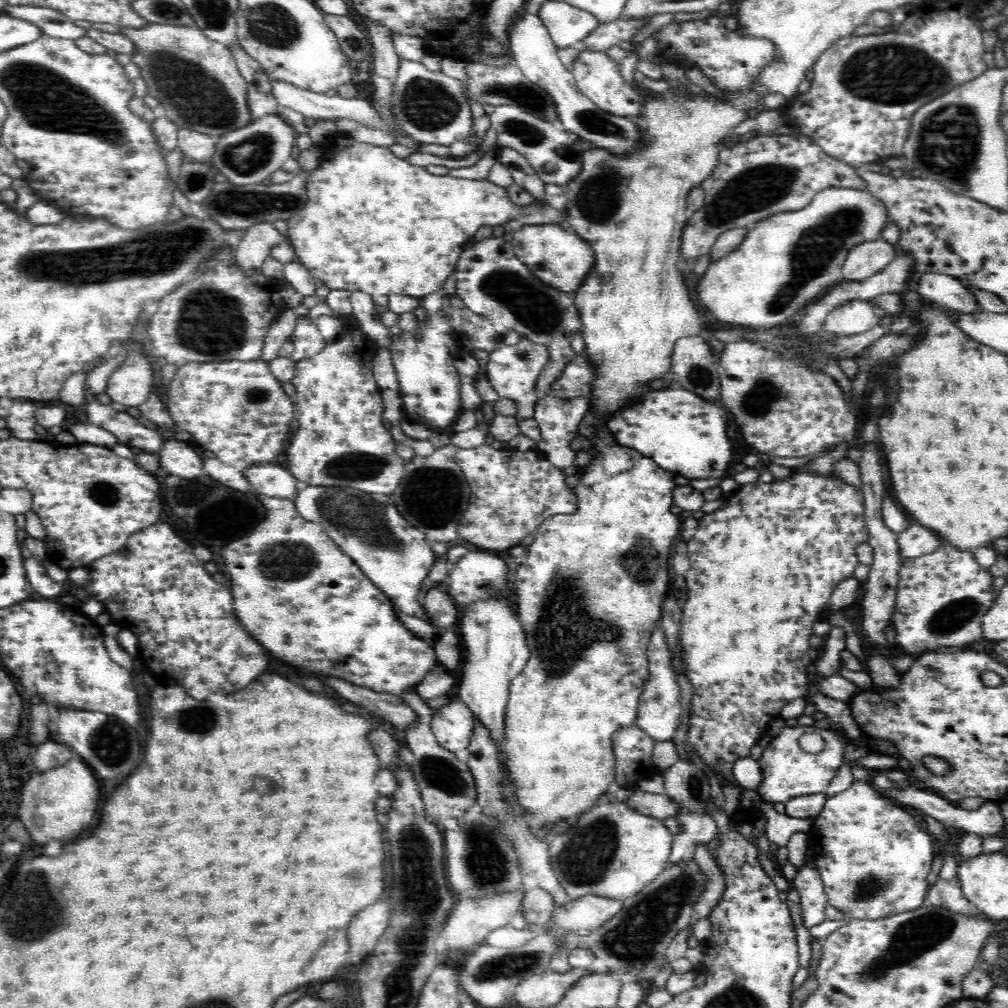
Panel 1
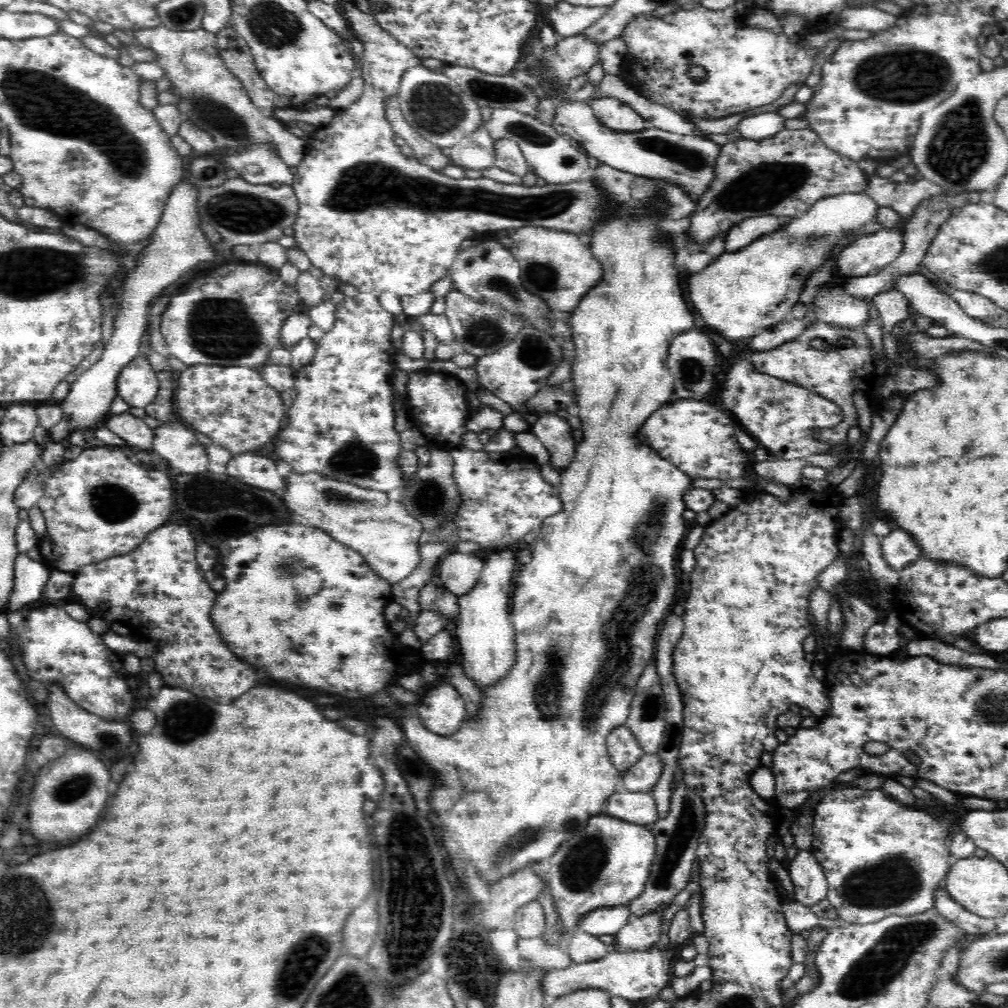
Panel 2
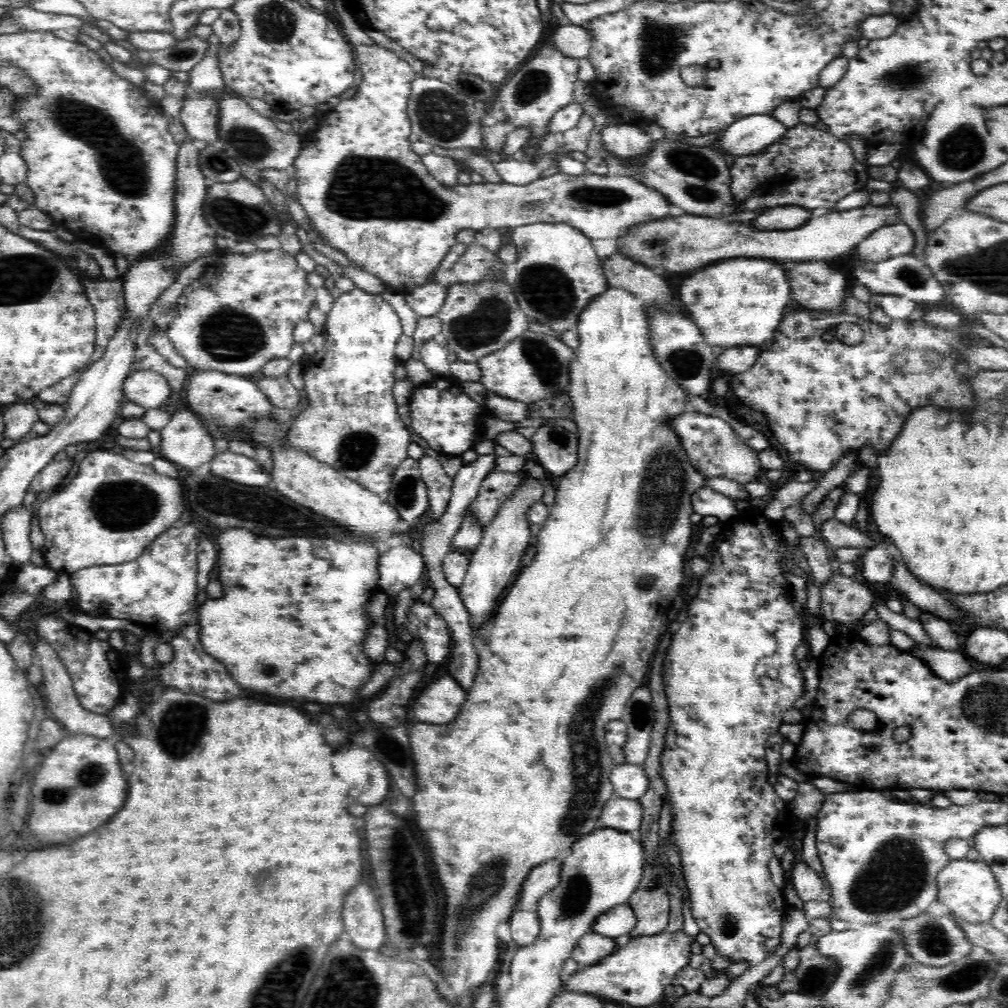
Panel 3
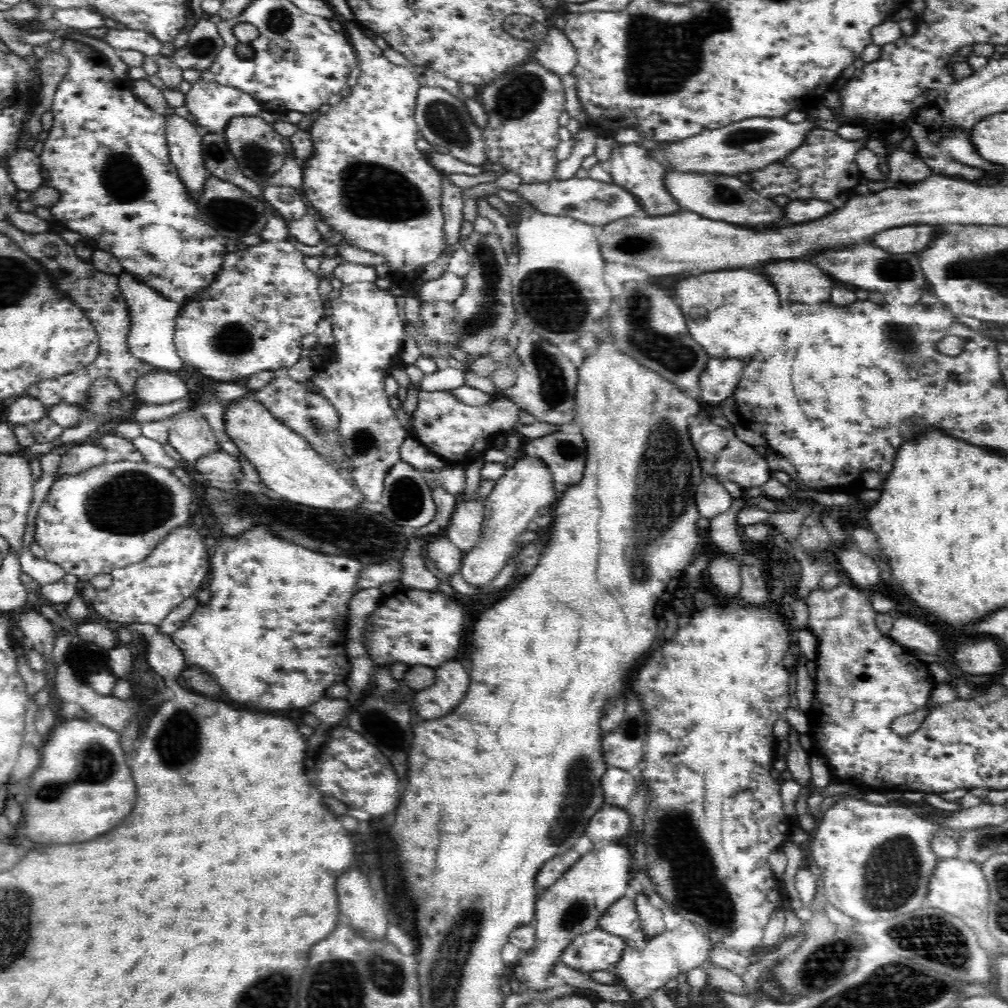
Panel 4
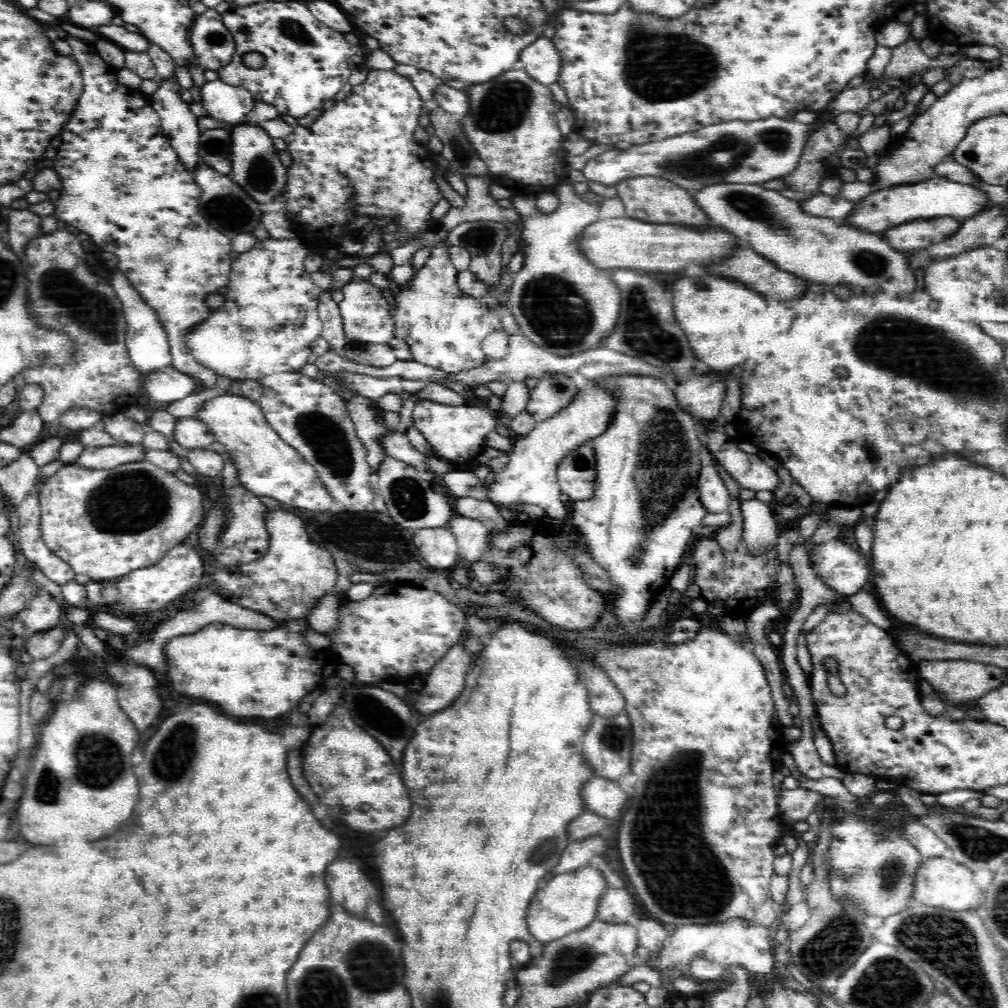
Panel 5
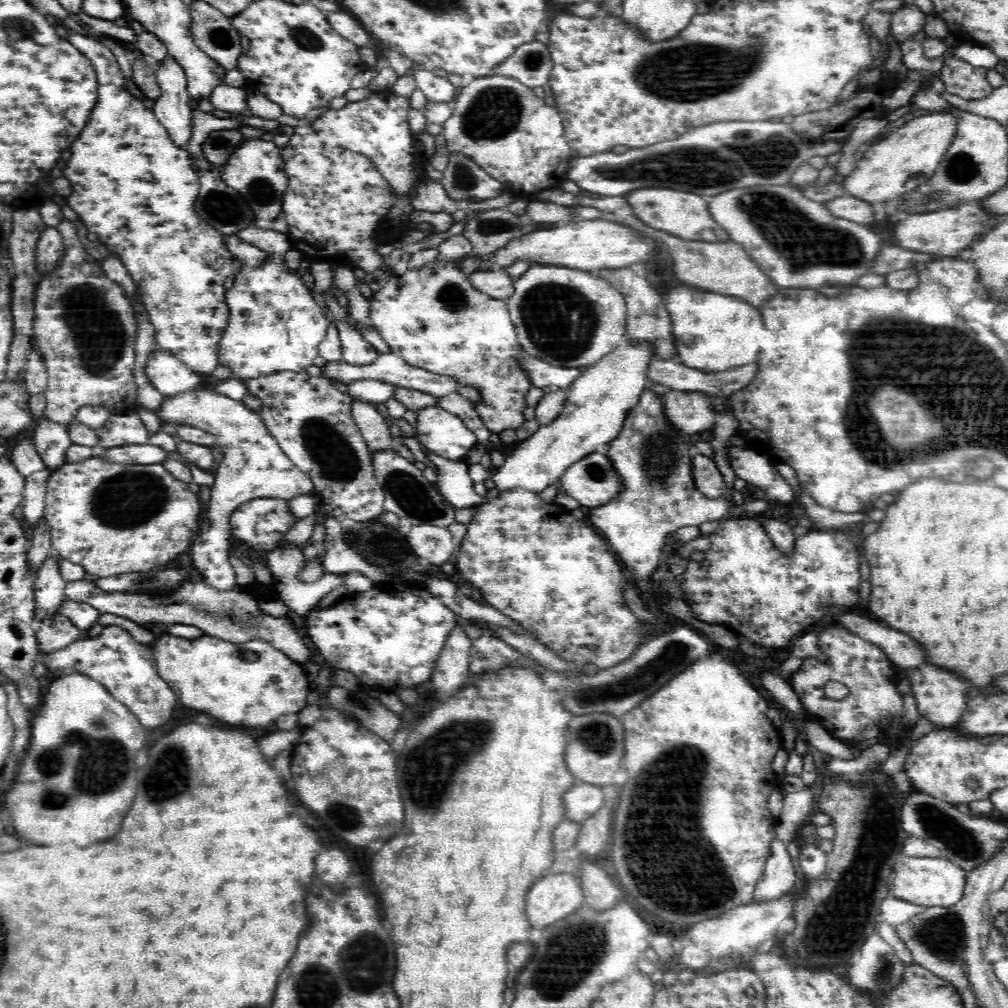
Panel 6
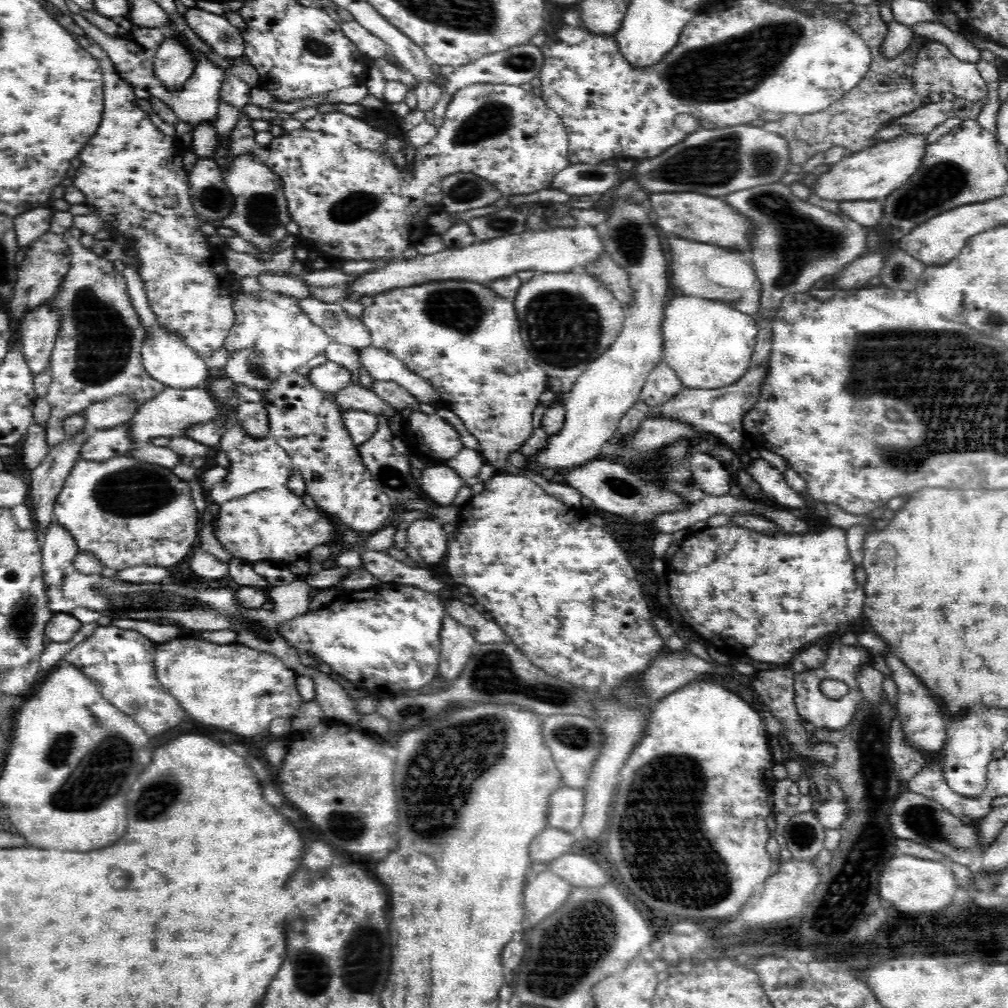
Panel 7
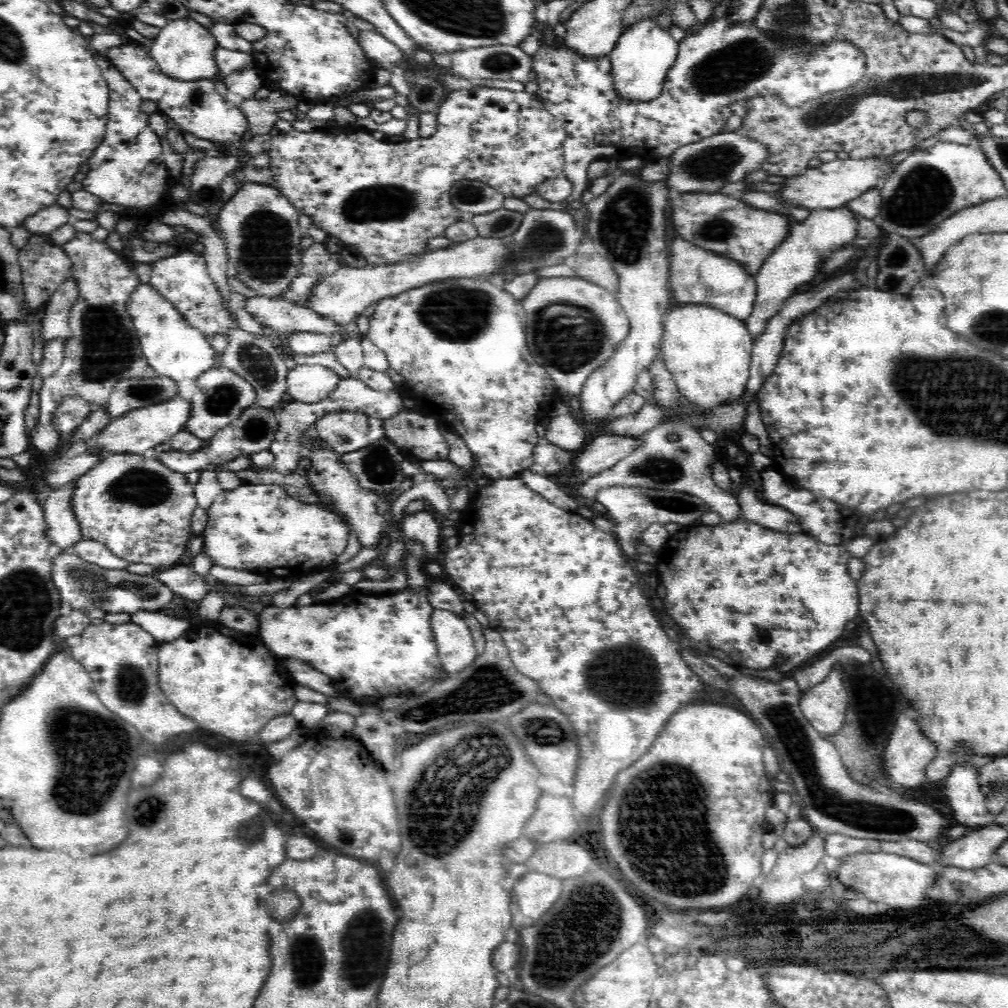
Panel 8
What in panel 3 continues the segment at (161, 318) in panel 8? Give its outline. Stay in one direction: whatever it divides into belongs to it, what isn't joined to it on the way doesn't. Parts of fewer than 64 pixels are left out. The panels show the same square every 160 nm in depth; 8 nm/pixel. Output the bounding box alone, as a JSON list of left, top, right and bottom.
[123,371,171,408]

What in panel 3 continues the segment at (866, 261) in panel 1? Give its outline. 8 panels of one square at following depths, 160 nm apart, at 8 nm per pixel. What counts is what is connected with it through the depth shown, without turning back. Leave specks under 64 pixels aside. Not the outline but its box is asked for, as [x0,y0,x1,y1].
[848,223,914,261]

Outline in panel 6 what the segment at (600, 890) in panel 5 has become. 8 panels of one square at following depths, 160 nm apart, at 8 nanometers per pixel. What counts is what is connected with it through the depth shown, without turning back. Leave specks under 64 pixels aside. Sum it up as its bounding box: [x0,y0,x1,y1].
[525,873,586,929]

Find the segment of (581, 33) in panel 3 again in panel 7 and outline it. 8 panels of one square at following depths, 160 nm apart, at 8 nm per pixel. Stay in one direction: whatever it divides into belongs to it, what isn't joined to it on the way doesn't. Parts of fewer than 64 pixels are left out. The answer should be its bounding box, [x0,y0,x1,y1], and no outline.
[441,43,543,96]

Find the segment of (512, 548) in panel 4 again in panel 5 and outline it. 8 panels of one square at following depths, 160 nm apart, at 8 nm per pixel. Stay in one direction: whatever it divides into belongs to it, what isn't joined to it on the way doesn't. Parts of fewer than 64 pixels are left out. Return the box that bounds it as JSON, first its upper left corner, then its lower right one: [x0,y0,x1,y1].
[487,380,618,521]

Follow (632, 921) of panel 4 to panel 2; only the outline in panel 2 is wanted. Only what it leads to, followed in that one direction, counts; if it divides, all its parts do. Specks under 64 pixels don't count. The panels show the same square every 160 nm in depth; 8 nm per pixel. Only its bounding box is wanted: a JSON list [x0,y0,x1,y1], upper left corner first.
[578,904,631,936]

